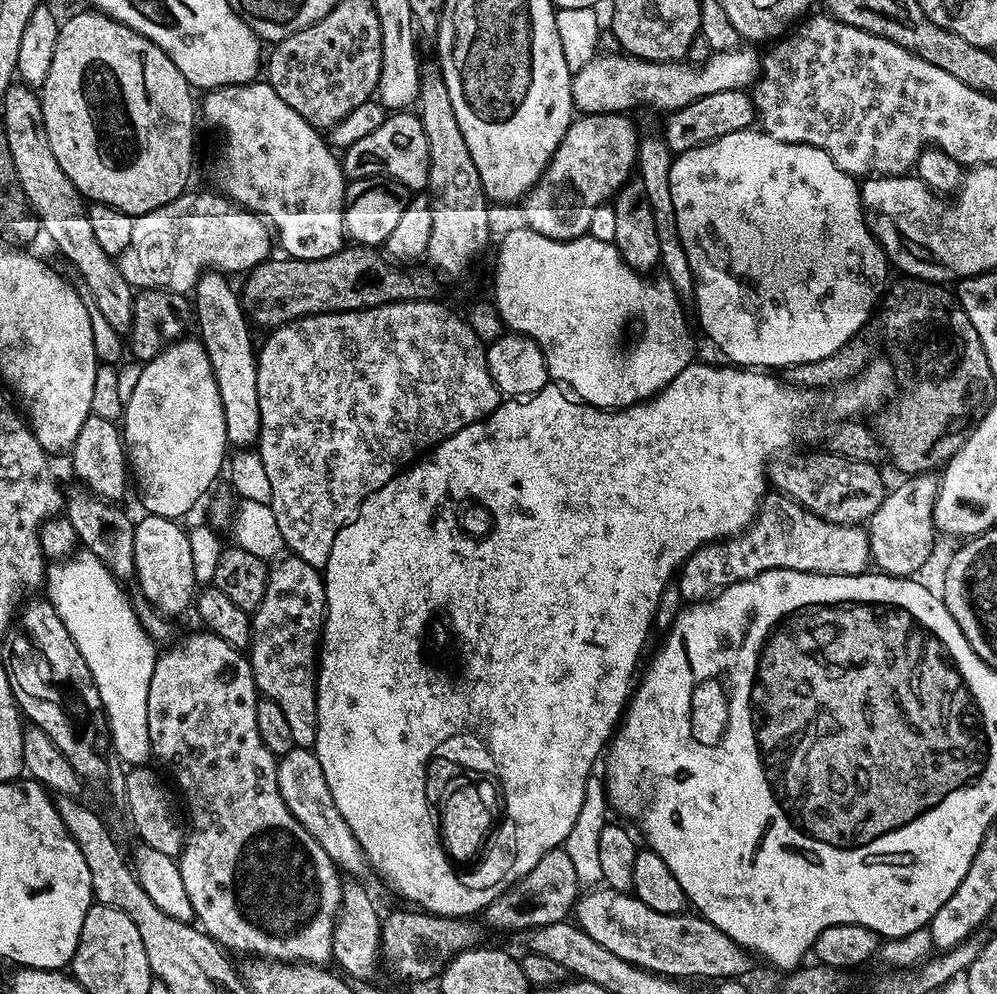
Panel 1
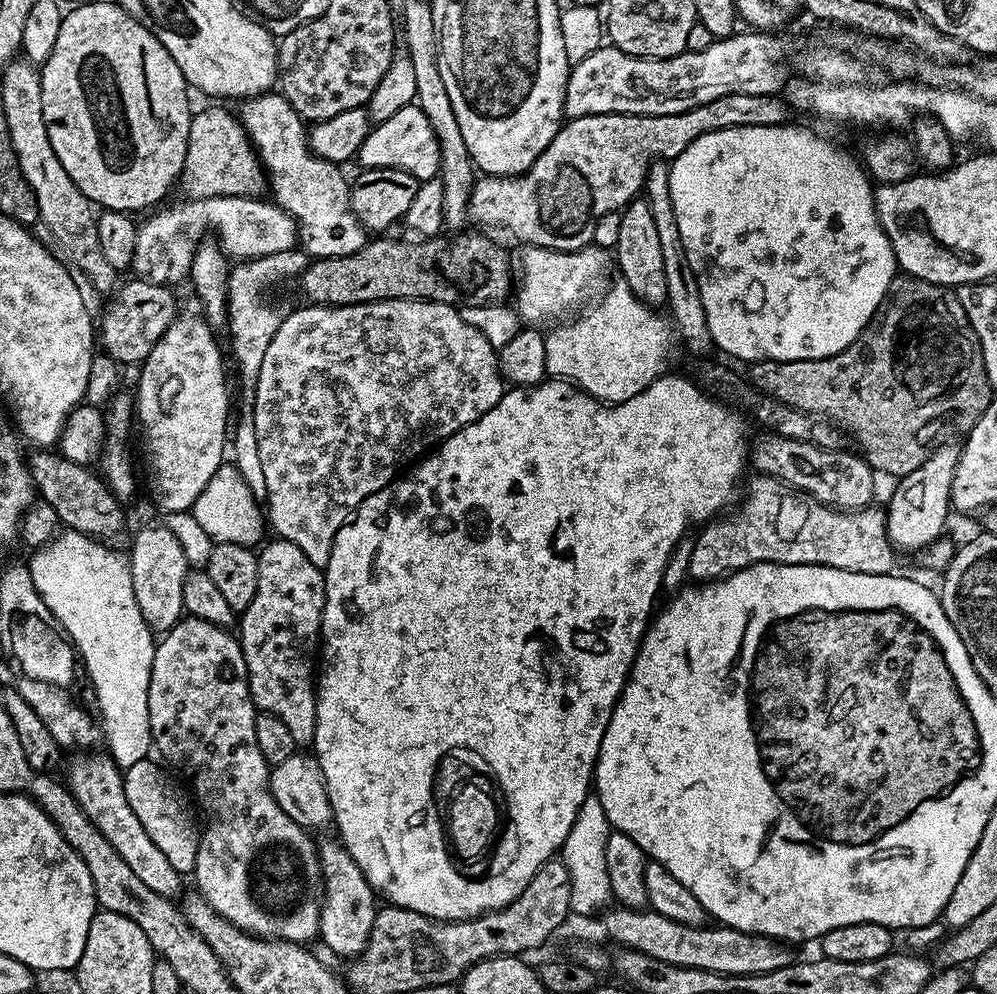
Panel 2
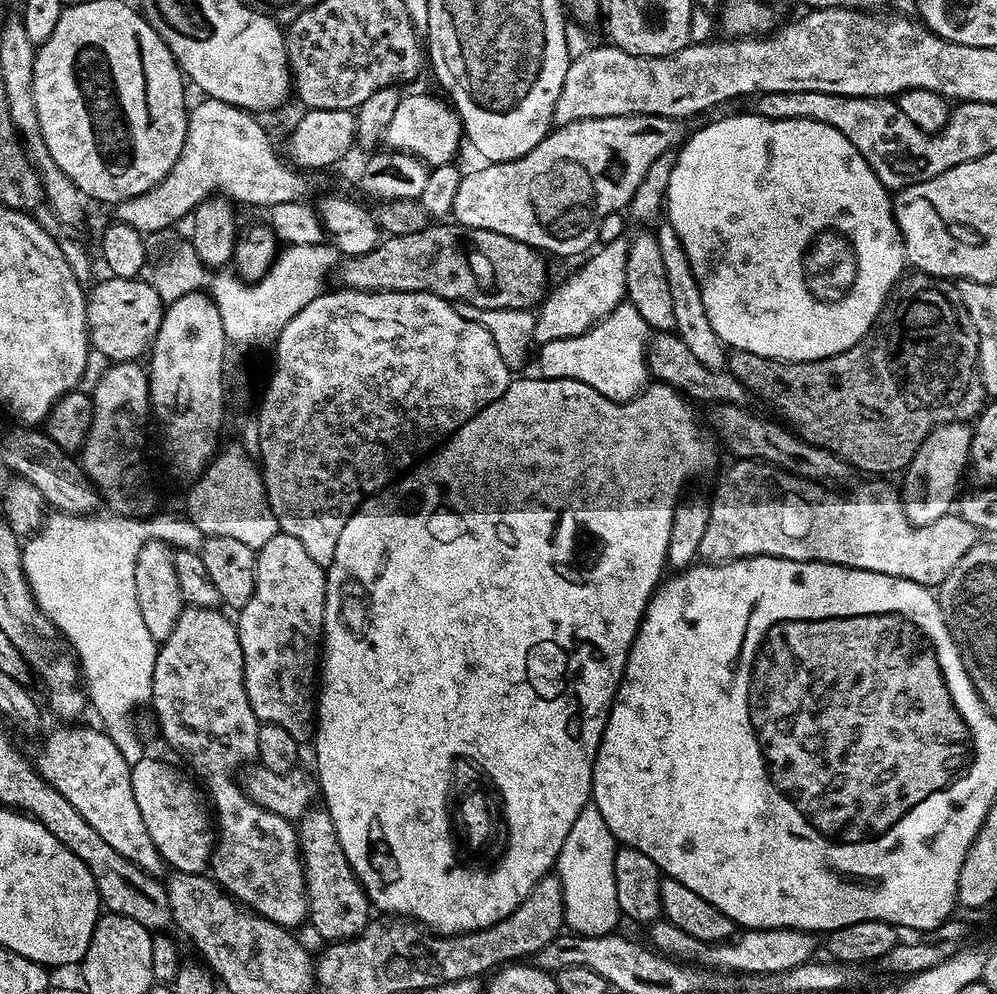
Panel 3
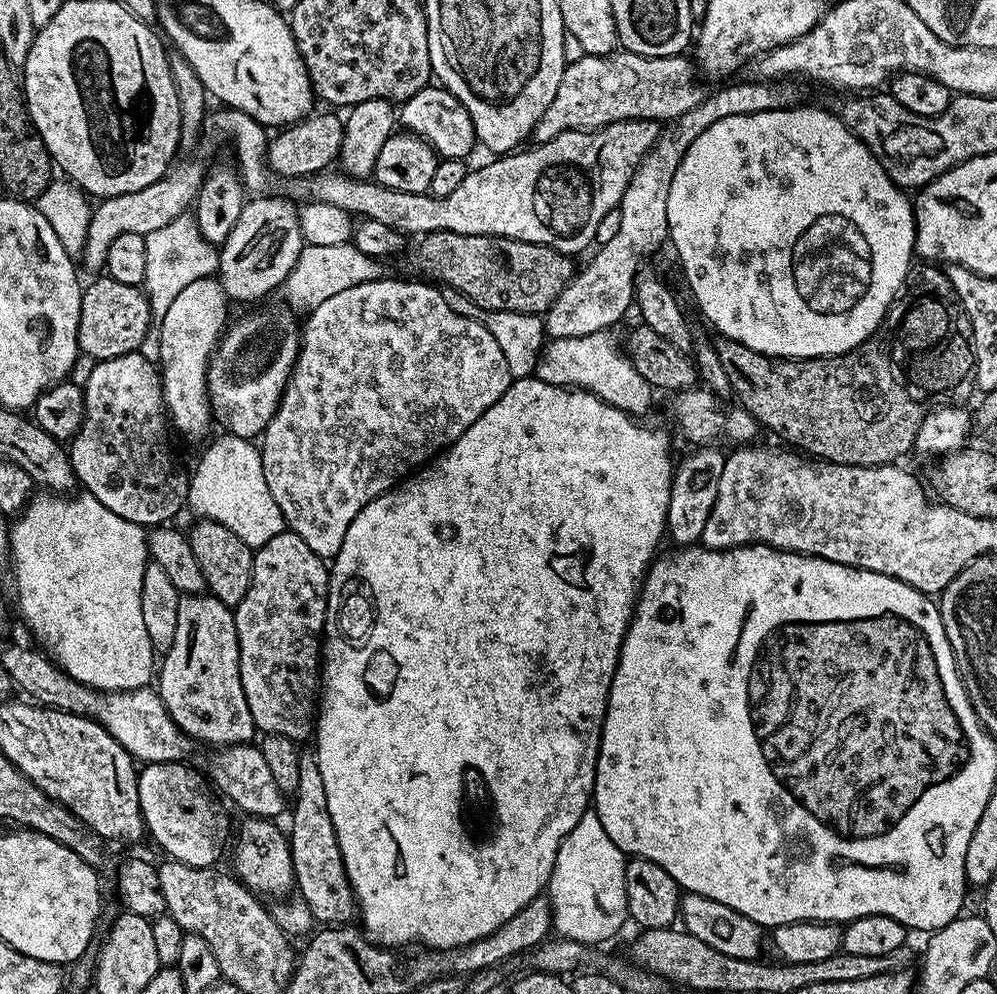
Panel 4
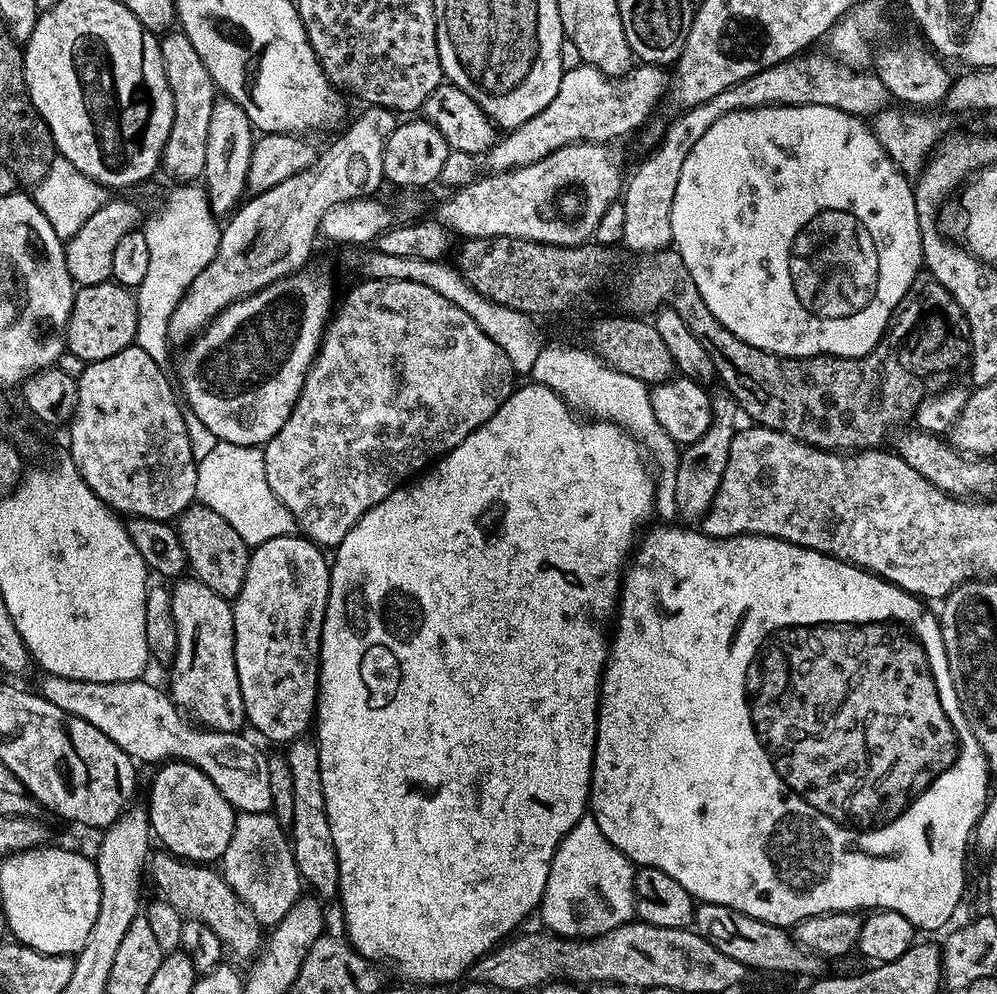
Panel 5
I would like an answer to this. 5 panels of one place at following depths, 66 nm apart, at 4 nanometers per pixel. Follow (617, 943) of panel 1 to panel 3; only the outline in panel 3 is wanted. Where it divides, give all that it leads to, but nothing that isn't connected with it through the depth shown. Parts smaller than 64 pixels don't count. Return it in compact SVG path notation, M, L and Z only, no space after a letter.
M656 922L651 925L651 947L656 952L669 958L684 962L697 962L702 966L713 966L731 973L774 974L775 971L791 970L796 966L811 961L817 954L817 937L810 932L797 928L749 928L741 931L730 940L709 942L699 940L686 930L667 922Z

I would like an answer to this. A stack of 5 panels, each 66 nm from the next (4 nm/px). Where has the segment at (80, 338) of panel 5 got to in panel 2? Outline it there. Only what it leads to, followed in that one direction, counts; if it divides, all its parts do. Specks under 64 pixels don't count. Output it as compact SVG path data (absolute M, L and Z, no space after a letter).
M132 278L129 284L121 283L117 287L108 309L98 316L98 340L104 343L103 351L116 360L118 365L141 365L144 359L154 350L158 338L177 318L176 296L171 287L152 284L148 280Z

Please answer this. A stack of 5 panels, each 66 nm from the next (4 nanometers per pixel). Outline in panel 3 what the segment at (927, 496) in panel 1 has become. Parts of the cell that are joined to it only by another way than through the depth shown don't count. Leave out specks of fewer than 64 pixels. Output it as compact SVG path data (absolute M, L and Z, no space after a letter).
M962 420L940 424L924 439L922 446L918 446L914 458L902 473L904 513L912 524L933 524L953 511L958 500L956 487L960 484L960 475L970 464L972 430L973 425Z

